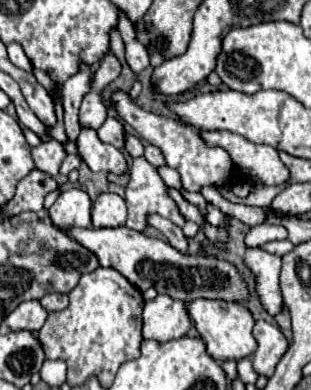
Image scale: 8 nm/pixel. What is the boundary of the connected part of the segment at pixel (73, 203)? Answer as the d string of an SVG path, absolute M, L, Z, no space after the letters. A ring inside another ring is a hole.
M68 189L62 191L56 199L56 203L48 209L52 225L58 231L70 231L74 227L92 227L90 219L90 207L92 203L88 201L88 195L80 189Z

